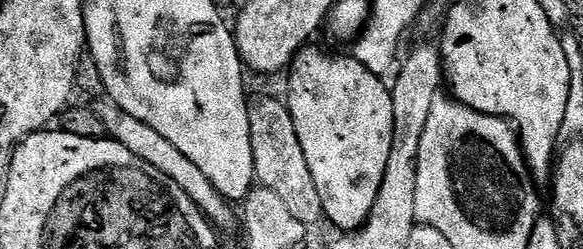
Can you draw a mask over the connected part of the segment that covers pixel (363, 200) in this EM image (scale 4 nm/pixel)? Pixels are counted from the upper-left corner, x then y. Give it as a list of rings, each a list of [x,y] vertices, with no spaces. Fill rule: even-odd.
[[[304,46],[300,48],[299,53],[289,65],[291,77],[287,80],[287,96],[285,103],[287,109],[291,112],[293,126],[297,130],[297,142],[301,142],[301,150],[305,150],[305,162],[309,162],[309,174],[313,174],[313,186],[317,186],[317,194],[321,194],[321,206],[326,223],[336,224],[343,228],[344,233],[353,232],[356,228],[363,227],[366,224],[373,206],[377,202],[377,194],[381,190],[381,182],[385,178],[385,165],[389,163],[389,150],[393,146],[393,98],[391,97],[391,88],[383,85],[384,81],[377,74],[365,70],[361,62],[357,62],[354,55],[334,56],[331,52],[322,52],[319,48]]]

